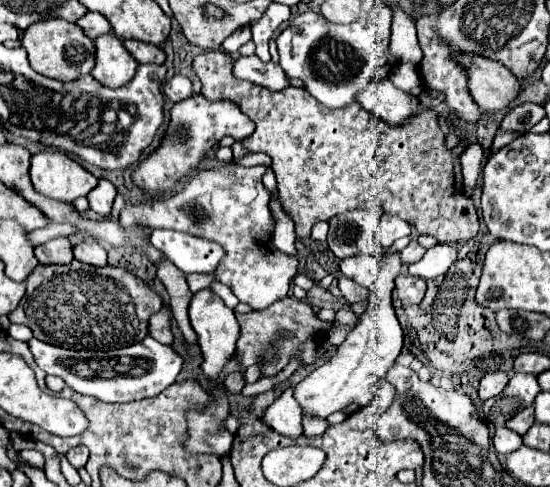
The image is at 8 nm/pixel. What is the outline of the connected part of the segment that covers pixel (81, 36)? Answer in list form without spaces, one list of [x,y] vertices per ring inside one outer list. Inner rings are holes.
[[[62,18],[40,20],[34,26],[26,28],[26,32],[22,36],[22,46],[28,50],[30,66],[46,78],[70,82],[70,80],[76,80],[80,76],[88,74],[94,68],[94,54],[96,54],[94,42],[82,32],[82,28],[78,28],[76,24],[66,22]]]

